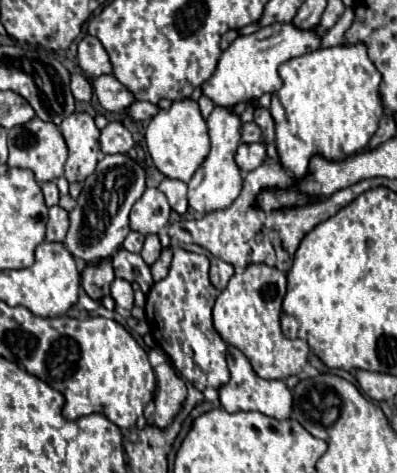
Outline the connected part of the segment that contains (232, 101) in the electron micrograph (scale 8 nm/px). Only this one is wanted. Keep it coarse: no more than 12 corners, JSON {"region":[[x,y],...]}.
{"region":[[315,30],[239,36],[203,82],[215,106],[273,94],[277,68],[319,48]]}

